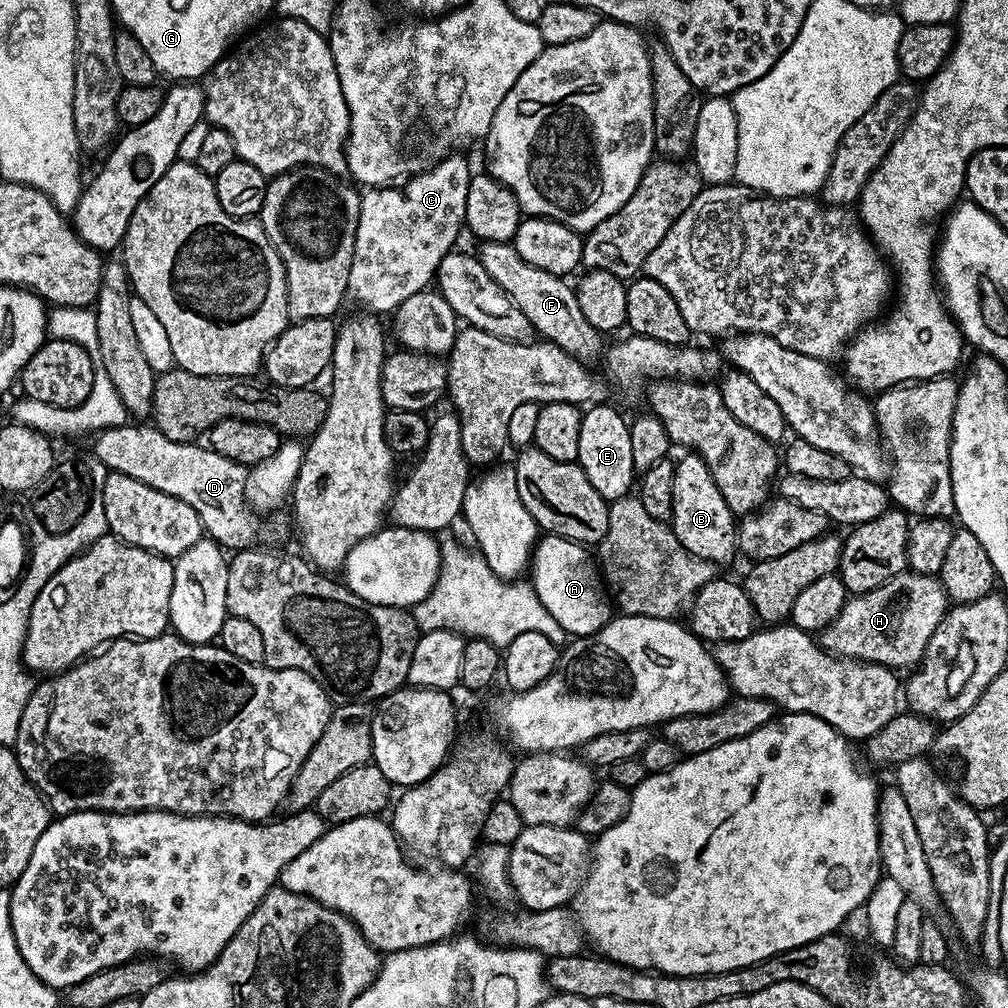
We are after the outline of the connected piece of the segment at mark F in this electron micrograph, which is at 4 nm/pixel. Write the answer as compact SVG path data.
M493 240L481 243L479 245L480 252L478 251L478 259L482 262L482 266L486 271L490 274L490 278L494 278L494 282L498 282L498 286L502 286L502 290L506 290L506 294L511 300L514 302L514 306L518 306L518 310L522 310L522 314L526 314L526 318L533 326L533 329L538 333L541 332L541 337L544 337L549 343L556 344L559 348L562 348L570 353L570 355L577 357L585 362L591 362L591 360L601 359L602 353L605 351L606 343L604 344L605 337L600 333L597 328L594 326L590 326L590 322L586 322L586 317L582 314L582 306L578 306L578 302L576 301L576 290L573 285L569 283L567 279L563 276L555 276L554 274L550 274L546 270L540 270L538 266L530 266L530 262L526 262L523 260L518 254L518 250L512 247L511 243L504 242L494 242Z

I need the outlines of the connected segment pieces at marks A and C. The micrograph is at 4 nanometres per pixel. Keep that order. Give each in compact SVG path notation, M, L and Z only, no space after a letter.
M551 534L541 535L532 550L532 588L538 594L542 606L550 610L554 622L558 622L558 626L562 626L562 630L566 630L572 638L594 634L614 616L601 573L593 557L592 560L588 557L588 552L589 549L583 544Z
M455 152L444 157L427 172L411 177L403 186L368 188L361 195L354 258L348 279L349 293L352 298L356 297L361 309L373 314L395 313L400 304L406 302L406 298L425 291L435 281L442 258L457 247L460 228L462 232L465 227L467 191L474 172L461 156L461 153Z

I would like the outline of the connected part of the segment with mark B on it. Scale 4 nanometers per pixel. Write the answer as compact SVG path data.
M684 454L674 464L674 506L670 527L672 533L694 554L712 565L724 564L732 555L737 555L736 530L737 517L726 506L726 498L722 498L722 490L714 482L706 462L698 454Z

